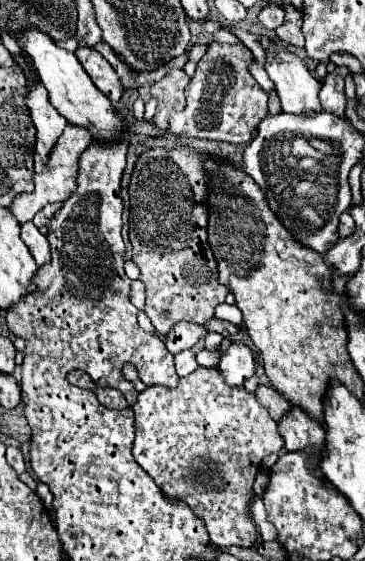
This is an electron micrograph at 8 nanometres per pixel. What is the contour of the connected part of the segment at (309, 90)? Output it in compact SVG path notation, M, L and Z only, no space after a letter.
M277 45L273 51L267 51L265 71L277 87L281 107L285 113L307 115L319 113L319 87L321 83L309 73L305 63L295 57L285 47Z

